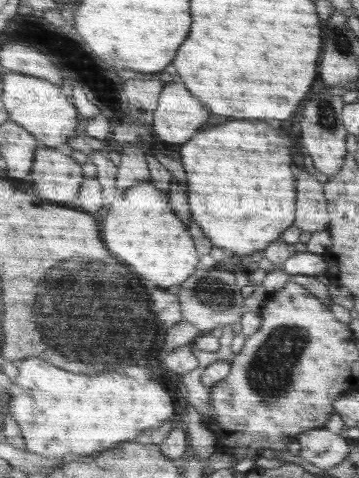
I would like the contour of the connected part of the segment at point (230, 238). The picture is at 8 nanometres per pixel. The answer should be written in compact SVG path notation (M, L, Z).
M232 120L224 126L196 134L182 148L182 158L188 170L192 214L204 228L206 236L227 253L250 256L265 251L282 238L290 226L296 224L298 188L296 176L292 172L292 142L286 132L272 128L268 122Z

